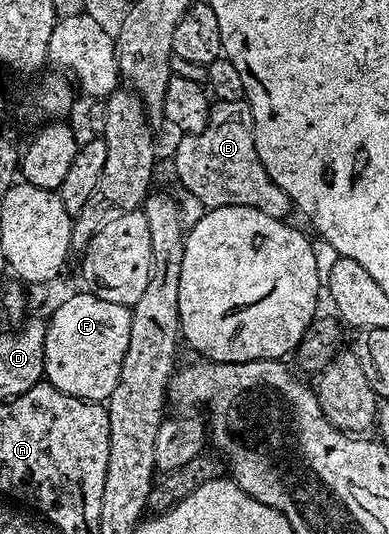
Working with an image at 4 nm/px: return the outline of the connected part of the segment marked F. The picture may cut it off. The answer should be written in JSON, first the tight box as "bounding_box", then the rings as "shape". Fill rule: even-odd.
{"bounding_box":[44,291,132,402],"shape":[[[89,291],[66,297],[48,317],[44,341],[44,377],[52,387],[85,401],[105,402],[120,379],[120,367],[132,335],[131,306],[108,303]]]}

